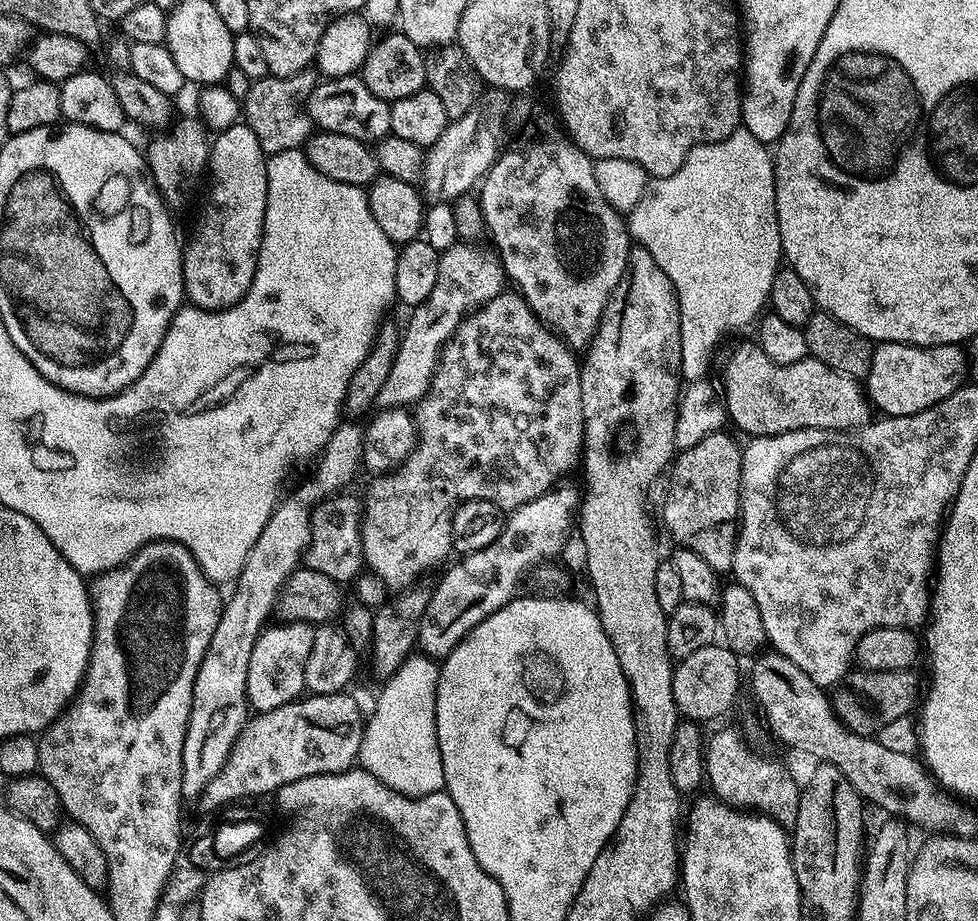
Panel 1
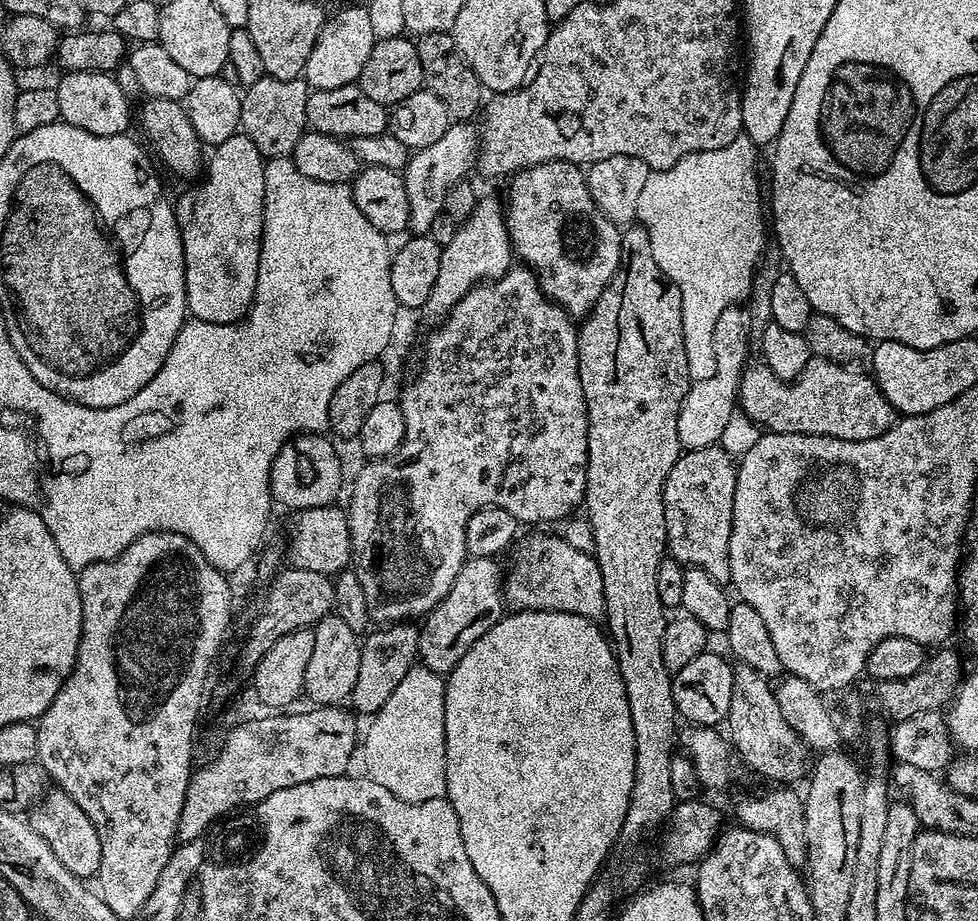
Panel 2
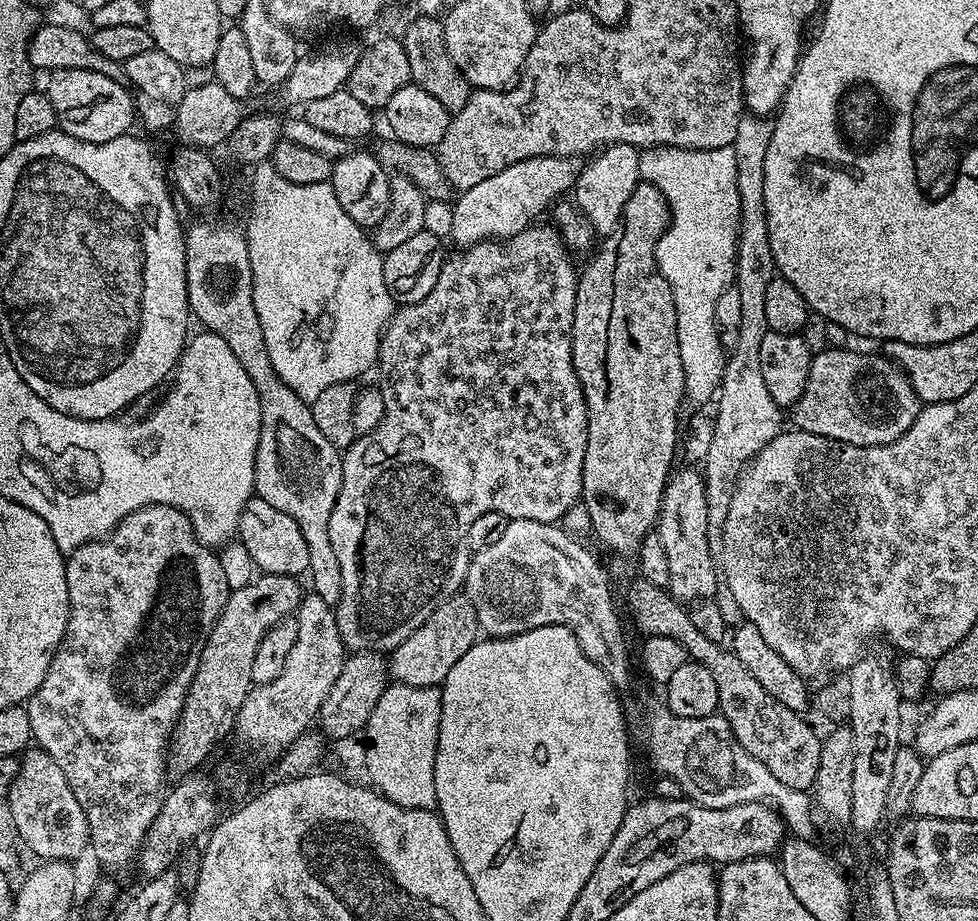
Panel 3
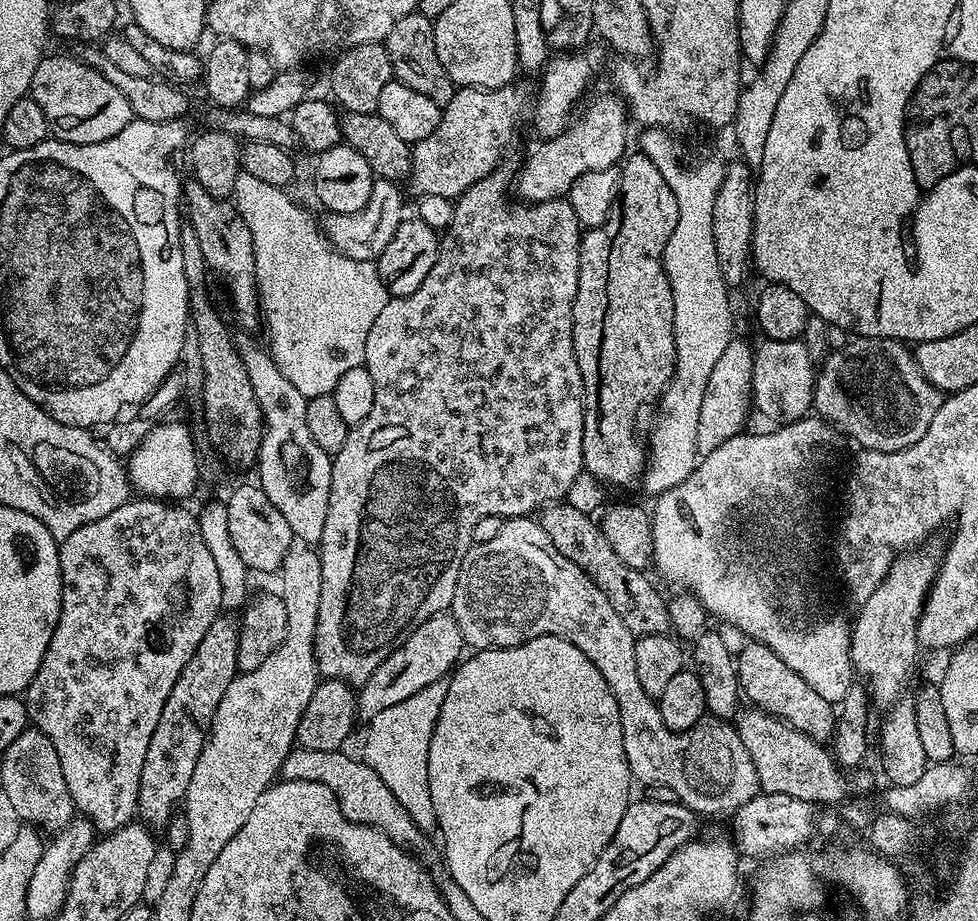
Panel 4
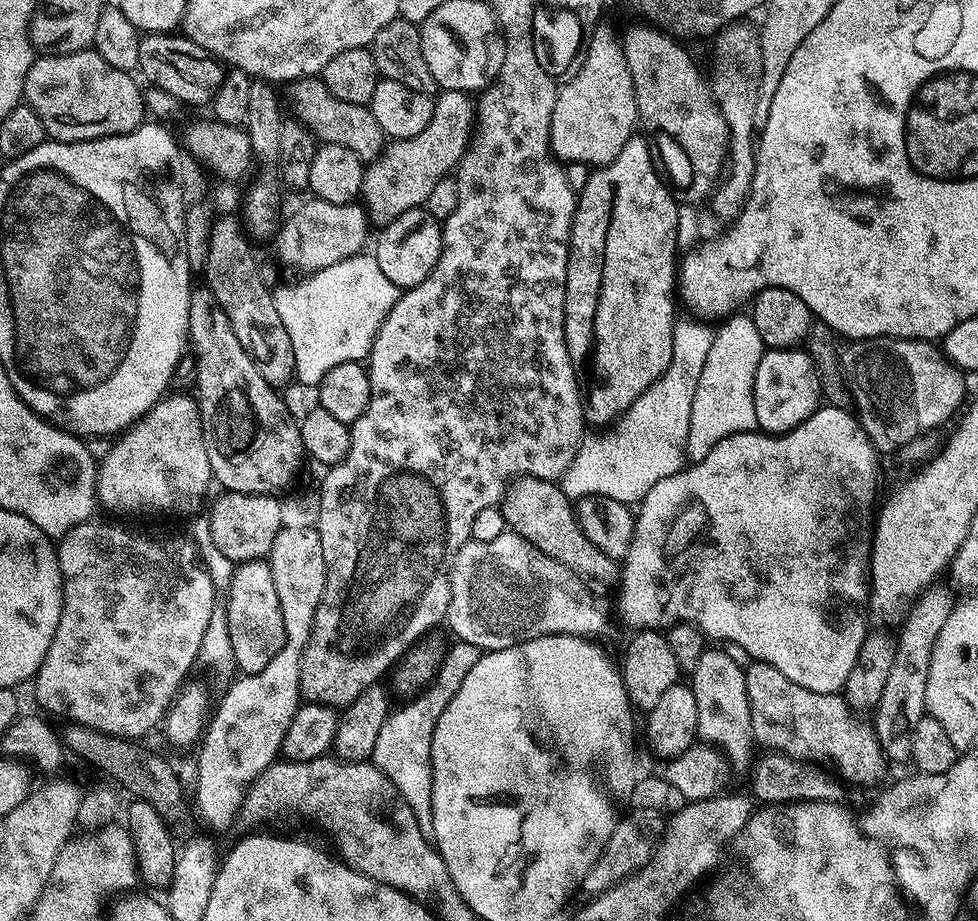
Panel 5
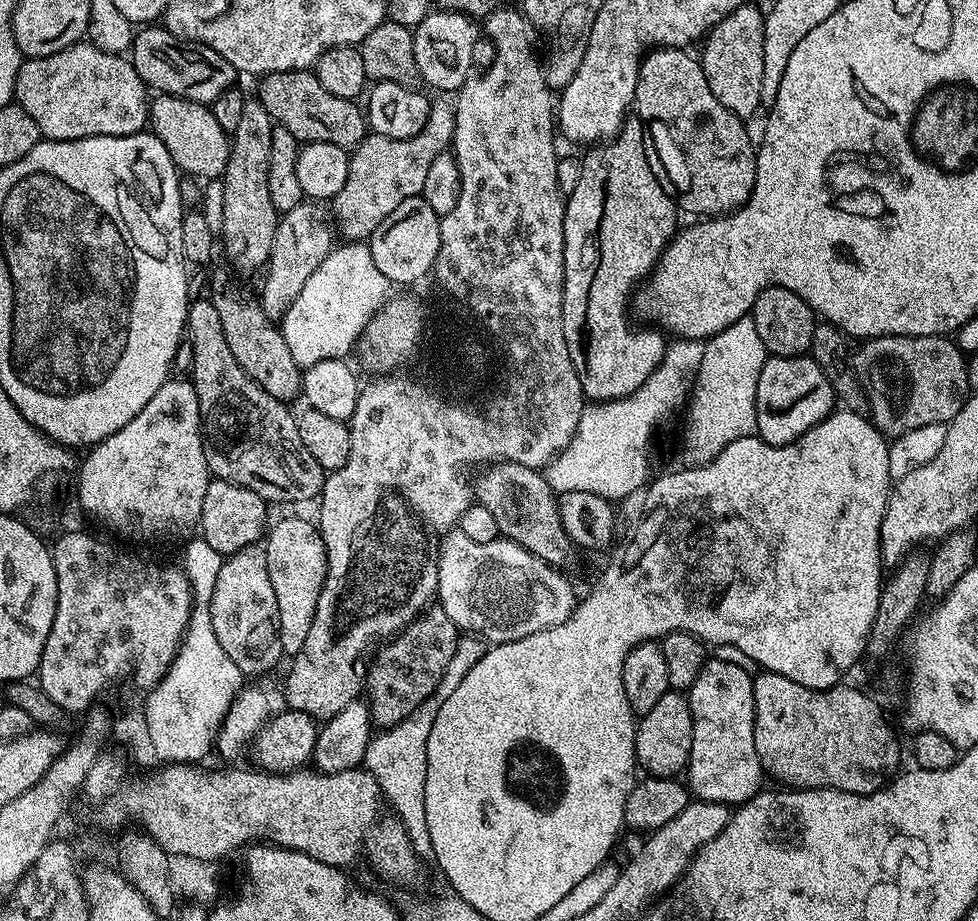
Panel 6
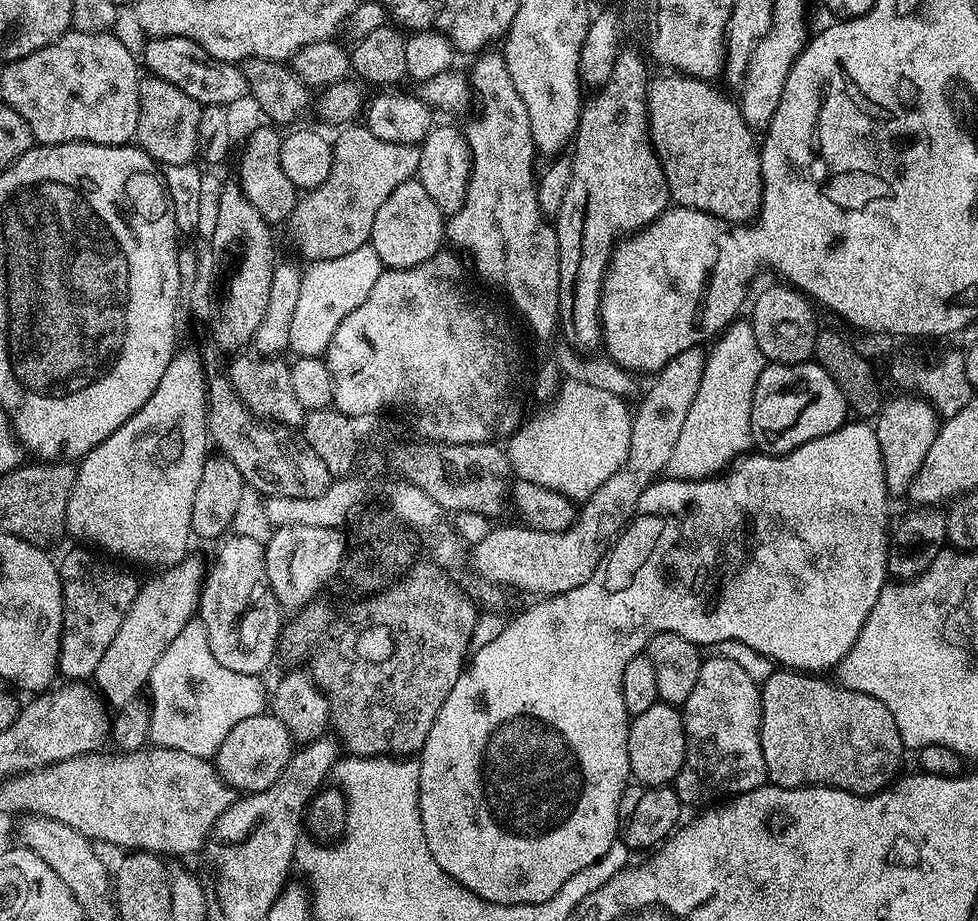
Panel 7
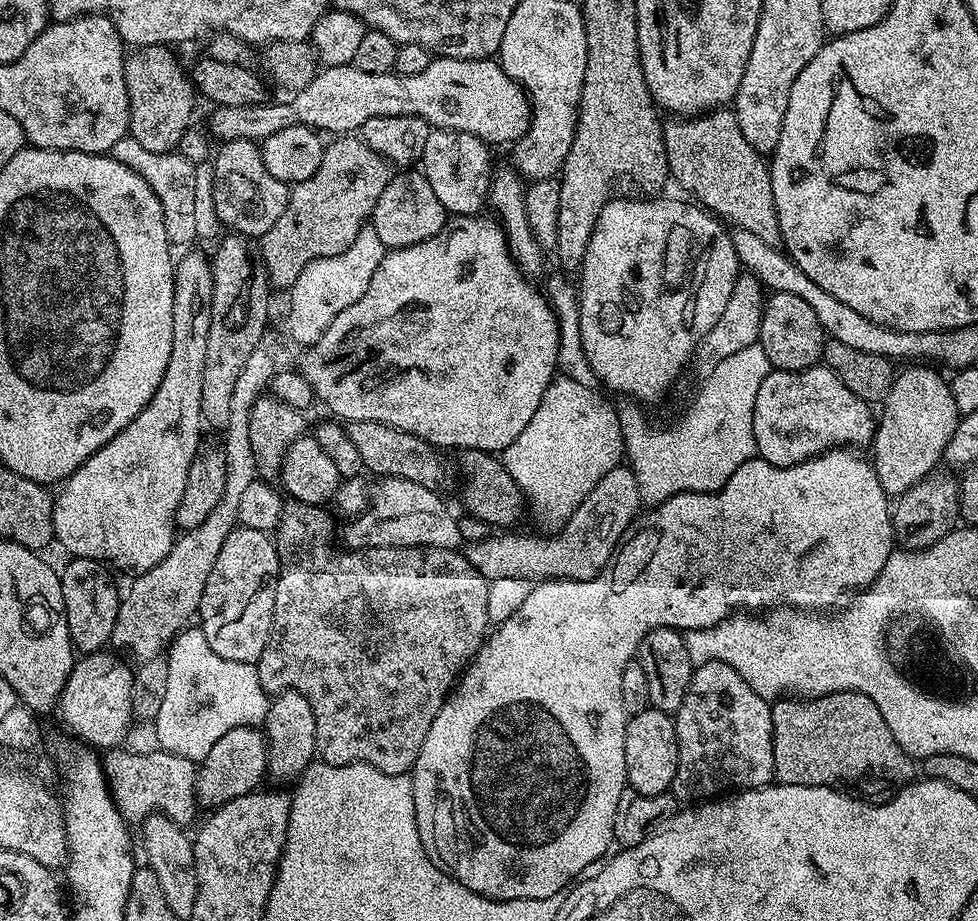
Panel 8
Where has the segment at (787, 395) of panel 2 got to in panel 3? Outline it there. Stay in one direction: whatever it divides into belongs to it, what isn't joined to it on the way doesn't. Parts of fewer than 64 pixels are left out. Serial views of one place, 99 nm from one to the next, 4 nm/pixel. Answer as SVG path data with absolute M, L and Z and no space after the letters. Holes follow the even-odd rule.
M829 346L812 357L806 390L800 401L792 405L790 420L801 432L818 434L839 444L852 444L856 448L890 445L908 433L917 416L922 402L917 398L908 376L897 364L883 354L872 352L851 352L848 348Z

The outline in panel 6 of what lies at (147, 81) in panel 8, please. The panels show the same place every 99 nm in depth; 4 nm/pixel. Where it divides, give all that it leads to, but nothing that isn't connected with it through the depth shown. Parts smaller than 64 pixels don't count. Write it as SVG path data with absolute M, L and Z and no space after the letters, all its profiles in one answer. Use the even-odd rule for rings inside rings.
M157 95L150 104L150 131L166 150L170 150L170 158L181 173L192 178L204 176L205 181L223 177L232 153L232 142L229 133L218 126L218 118L214 118L209 105L177 96Z

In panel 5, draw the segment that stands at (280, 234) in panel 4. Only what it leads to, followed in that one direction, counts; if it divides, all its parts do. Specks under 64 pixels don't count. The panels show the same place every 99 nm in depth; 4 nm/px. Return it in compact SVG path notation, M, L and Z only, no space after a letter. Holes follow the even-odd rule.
M361 254L359 256L351 256L342 262L334 262L325 268L319 268L316 272L309 272L301 275L301 280L296 280L293 284L284 284L279 289L273 291L274 306L278 306L278 315L282 318L282 326L286 326L286 334L290 334L290 346L294 346L294 366L296 367L295 379L301 380L304 384L312 384L319 386L326 374L330 374L330 370L334 370L334 366L342 366L342 362L361 362L367 361L368 353L372 351L372 343L376 337L377 330L380 329L381 322L386 318L386 314L394 306L394 302L399 298L401 289L394 286L394 282L390 282L390 278L386 278L386 274L382 274L382 269L378 266L375 255Z

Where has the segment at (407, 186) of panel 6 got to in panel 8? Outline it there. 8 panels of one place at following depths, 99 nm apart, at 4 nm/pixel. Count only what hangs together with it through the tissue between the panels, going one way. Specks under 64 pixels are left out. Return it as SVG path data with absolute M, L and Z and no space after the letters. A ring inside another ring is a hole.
M340 134L333 140L336 141L333 144L329 143L322 154L322 166L318 166L318 170L314 170L314 174L310 174L310 178L306 178L306 182L298 182L291 185L288 201L286 202L286 210L282 210L282 215L278 217L278 222L274 222L274 226L270 226L270 230L266 230L266 234L259 237L260 256L264 259L264 265L268 271L268 283L273 289L284 288L284 290L291 290L294 282L298 282L298 274L302 274L302 270L306 270L306 266L310 266L310 262L314 262L318 258L330 258L334 254L345 252L354 242L354 238L358 238L360 231L371 221L372 211L378 202L379 196L382 194L382 190L386 190L386 186L393 178L393 165L389 164L387 160L383 160L374 150L370 150L370 146L366 146L366 142L359 135Z

